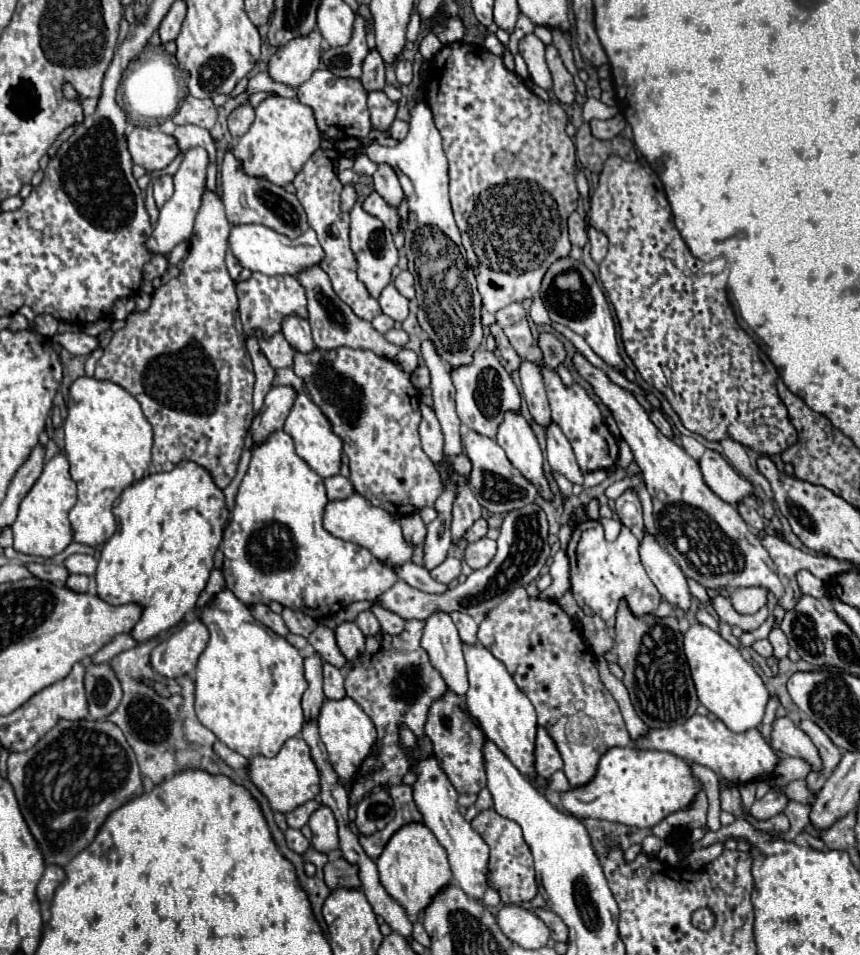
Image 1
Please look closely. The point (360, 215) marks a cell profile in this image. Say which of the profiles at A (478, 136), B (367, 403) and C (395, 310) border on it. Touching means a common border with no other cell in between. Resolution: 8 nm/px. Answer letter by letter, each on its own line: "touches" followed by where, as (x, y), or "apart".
A: apart
B: apart
C: touches (382, 289)

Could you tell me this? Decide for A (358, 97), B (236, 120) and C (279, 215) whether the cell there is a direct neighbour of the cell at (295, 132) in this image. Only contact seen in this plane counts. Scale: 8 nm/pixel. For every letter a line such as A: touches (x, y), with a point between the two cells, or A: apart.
A: touches (313, 115)
B: touches (250, 126)
C: touches (254, 176)

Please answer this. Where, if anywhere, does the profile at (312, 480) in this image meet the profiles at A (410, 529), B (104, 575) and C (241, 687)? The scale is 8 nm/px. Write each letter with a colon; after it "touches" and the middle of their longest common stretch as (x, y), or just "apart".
A: apart
B: touches (222, 537)
C: touches (237, 597)

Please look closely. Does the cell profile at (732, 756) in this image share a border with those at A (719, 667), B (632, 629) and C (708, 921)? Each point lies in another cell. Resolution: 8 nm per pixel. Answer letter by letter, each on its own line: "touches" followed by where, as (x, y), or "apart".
A: touches (733, 730)
B: touches (673, 724)
C: apart

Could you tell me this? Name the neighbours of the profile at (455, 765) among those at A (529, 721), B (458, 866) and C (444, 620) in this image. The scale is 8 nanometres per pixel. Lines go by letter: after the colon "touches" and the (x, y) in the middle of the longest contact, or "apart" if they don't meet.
A: touches (475, 718)
B: touches (446, 774)
C: touches (455, 692)

